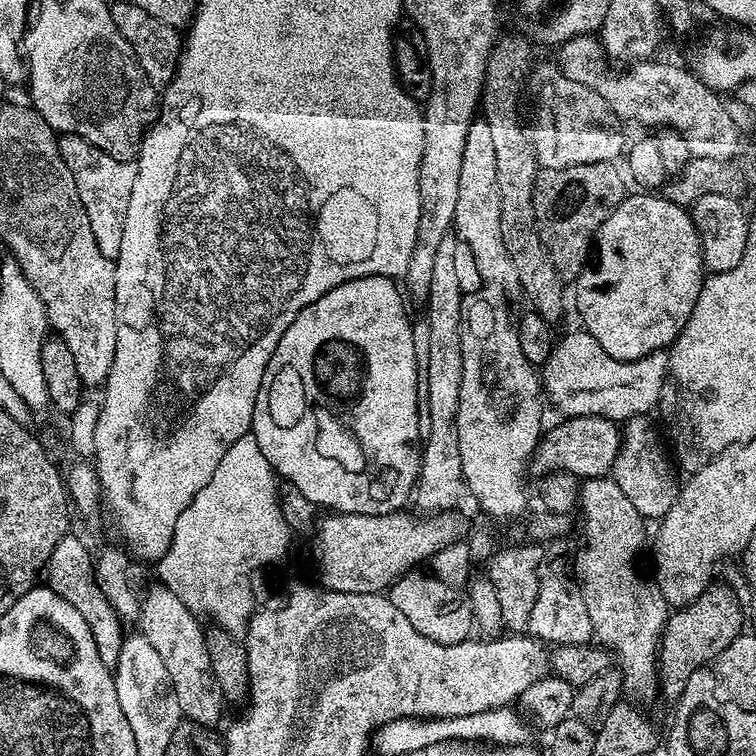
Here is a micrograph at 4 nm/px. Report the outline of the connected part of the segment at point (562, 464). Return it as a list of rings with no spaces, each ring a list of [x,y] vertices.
[[[569,416],[561,419],[557,428],[550,427],[541,435],[535,452],[532,453],[530,468],[536,474],[547,474],[549,472],[569,472],[584,480],[595,480],[609,475],[614,466],[614,458],[618,458],[620,449],[621,429],[617,421],[607,420],[601,416]]]

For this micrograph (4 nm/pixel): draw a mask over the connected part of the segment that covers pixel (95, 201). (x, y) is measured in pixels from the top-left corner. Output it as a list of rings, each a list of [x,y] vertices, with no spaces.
[[[63,133],[58,139],[58,150],[62,154],[62,162],[74,174],[74,186],[78,186],[78,198],[82,198],[82,206],[86,210],[86,218],[90,218],[90,230],[94,230],[94,242],[98,242],[98,250],[106,254],[106,258],[115,261],[122,250],[122,230],[126,222],[126,210],[130,206],[130,193],[134,191],[136,166],[131,160],[119,160],[86,142],[84,136]]]

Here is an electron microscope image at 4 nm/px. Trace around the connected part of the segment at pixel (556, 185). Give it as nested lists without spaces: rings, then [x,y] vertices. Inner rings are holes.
[[[594,162],[562,170],[540,168],[536,173],[534,182],[536,229],[540,231],[550,262],[554,262],[554,270],[558,270],[560,279],[565,282],[574,282],[580,277],[593,251],[596,231],[625,198],[626,180],[621,169],[619,172],[616,167],[615,163]]]

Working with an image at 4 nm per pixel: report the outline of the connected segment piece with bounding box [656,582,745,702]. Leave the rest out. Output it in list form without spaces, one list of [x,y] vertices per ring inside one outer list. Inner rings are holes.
[[[713,583],[697,600],[683,605],[668,617],[664,633],[660,635],[660,652],[656,656],[656,671],[660,678],[660,692],[669,696],[669,701],[676,701],[682,694],[690,674],[711,665],[734,638],[742,635],[740,628],[744,624],[742,603],[727,583]]]

